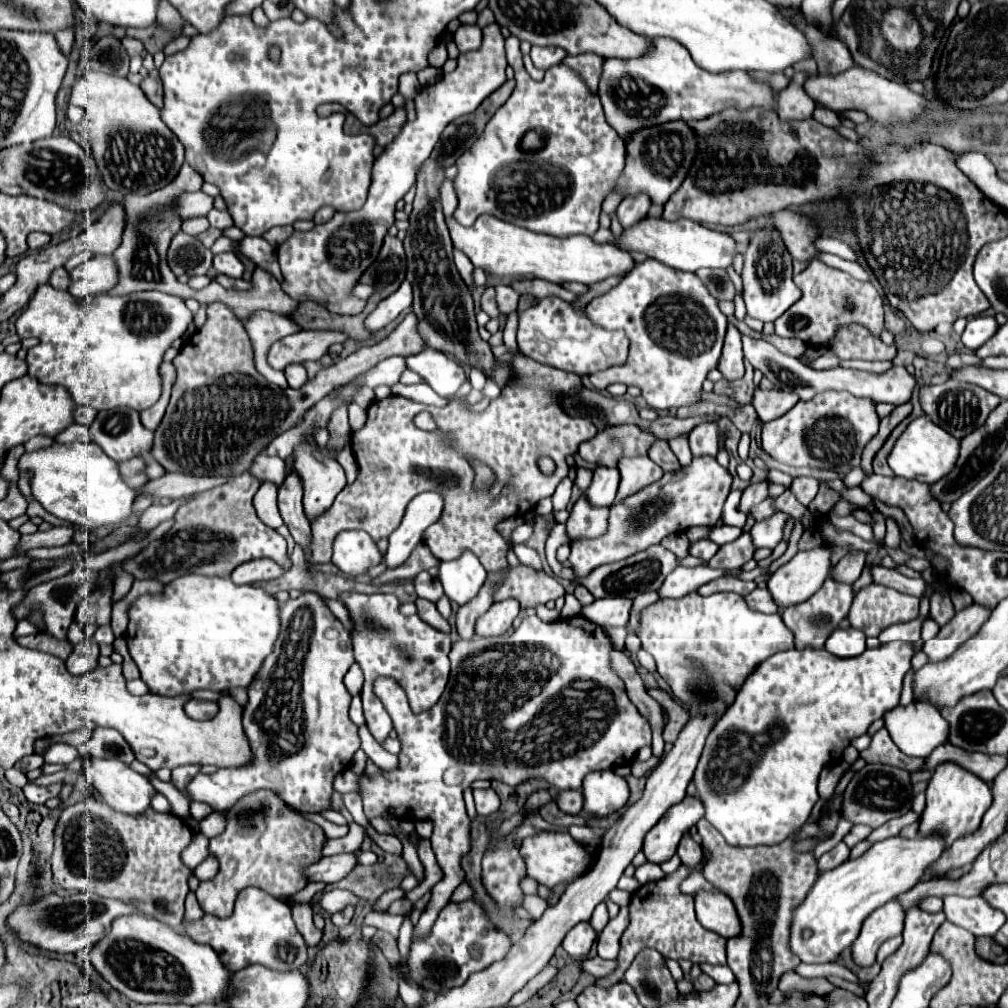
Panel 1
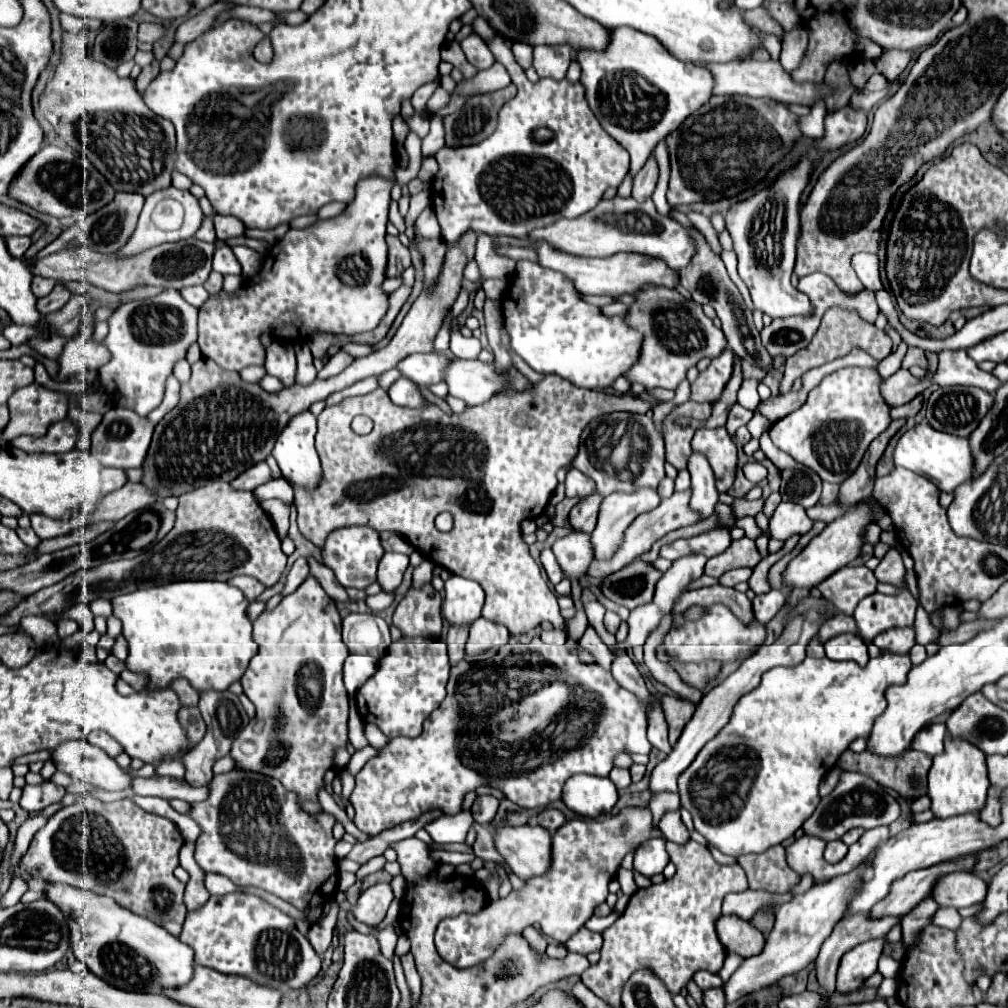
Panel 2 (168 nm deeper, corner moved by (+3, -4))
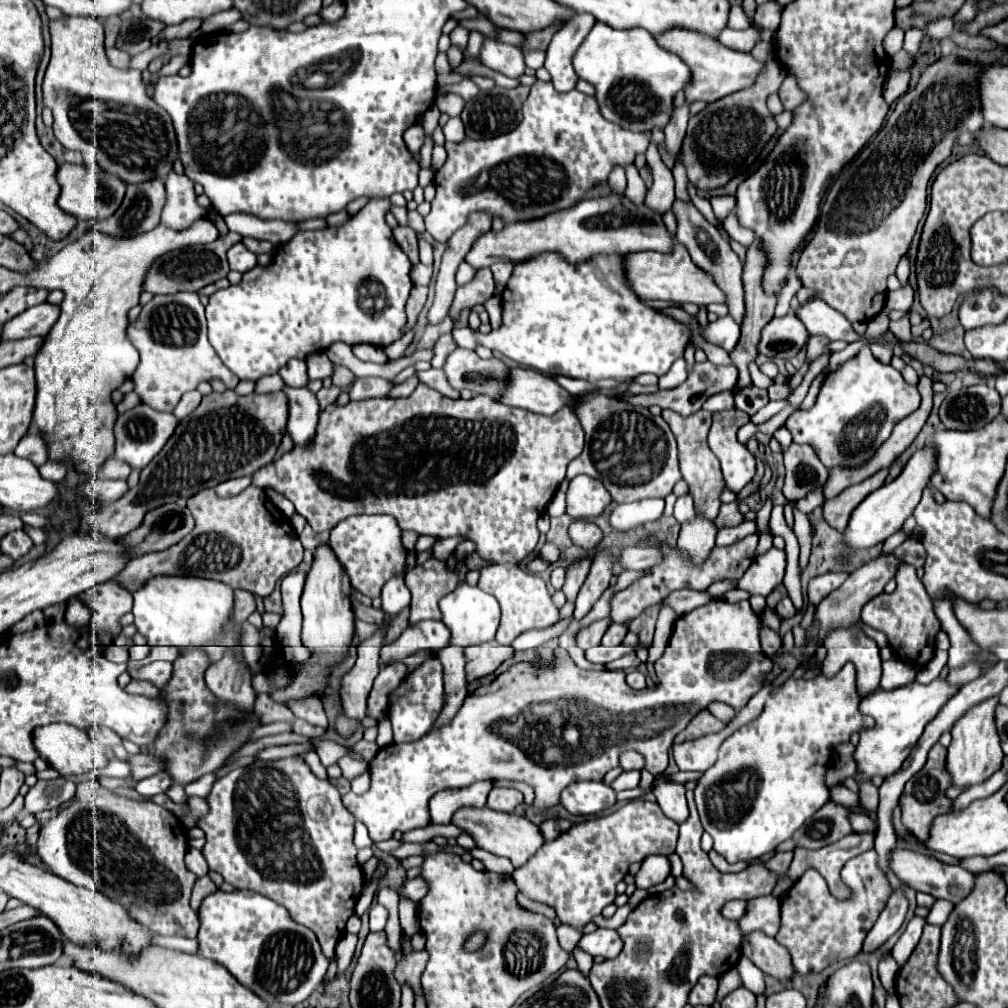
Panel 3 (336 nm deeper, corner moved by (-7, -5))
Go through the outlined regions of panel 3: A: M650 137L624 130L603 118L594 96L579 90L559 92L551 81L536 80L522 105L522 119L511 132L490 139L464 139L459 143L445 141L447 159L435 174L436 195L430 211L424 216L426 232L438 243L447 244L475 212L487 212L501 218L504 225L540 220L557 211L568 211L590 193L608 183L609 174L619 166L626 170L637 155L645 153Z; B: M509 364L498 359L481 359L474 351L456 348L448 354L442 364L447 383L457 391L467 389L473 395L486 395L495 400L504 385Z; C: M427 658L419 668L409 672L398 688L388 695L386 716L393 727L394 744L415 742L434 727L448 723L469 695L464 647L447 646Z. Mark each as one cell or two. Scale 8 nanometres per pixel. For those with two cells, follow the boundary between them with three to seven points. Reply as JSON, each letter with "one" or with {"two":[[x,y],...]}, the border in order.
{"A":"one","B":"one","C":{"two":[[436,654],[442,666],[444,693],[443,707],[434,721],[434,726]]}}

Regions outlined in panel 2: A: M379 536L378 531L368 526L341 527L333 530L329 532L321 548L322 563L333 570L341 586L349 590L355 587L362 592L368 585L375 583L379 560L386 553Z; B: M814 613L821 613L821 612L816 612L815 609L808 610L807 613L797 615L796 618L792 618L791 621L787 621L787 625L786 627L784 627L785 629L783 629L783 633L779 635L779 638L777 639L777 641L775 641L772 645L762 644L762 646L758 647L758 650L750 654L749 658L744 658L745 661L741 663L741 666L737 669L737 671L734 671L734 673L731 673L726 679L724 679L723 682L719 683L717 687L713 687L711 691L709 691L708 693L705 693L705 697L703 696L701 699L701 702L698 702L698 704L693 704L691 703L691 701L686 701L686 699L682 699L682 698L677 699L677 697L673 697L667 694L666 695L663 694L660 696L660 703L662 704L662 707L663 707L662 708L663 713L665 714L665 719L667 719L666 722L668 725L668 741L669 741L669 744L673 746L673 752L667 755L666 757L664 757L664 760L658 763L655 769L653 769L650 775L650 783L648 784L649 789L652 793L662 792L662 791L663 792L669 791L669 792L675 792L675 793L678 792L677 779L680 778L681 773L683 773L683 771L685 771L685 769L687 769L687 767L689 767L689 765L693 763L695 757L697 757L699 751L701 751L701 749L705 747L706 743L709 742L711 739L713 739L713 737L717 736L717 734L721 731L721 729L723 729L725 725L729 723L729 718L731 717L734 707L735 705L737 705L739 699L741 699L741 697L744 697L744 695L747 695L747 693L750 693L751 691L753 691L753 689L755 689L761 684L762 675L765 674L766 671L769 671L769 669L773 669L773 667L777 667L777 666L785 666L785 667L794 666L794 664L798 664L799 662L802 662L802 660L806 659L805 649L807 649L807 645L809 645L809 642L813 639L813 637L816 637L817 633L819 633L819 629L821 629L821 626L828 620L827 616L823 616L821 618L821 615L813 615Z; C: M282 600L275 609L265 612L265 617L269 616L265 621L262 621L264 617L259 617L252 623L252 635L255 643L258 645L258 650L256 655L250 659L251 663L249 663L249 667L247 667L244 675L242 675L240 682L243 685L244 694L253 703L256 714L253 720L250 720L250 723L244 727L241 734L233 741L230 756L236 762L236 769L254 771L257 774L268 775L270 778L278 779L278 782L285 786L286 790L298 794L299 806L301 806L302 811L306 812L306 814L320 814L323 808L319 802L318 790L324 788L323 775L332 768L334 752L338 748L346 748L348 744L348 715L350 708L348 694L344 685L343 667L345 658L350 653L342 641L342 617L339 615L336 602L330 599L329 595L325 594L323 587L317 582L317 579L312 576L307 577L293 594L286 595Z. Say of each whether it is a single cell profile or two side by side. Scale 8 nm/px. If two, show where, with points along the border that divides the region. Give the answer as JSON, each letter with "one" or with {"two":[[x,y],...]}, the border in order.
{"A":"one","B":{"two":[[696,704],[692,716],[685,723],[673,746]]},"C":"one"}

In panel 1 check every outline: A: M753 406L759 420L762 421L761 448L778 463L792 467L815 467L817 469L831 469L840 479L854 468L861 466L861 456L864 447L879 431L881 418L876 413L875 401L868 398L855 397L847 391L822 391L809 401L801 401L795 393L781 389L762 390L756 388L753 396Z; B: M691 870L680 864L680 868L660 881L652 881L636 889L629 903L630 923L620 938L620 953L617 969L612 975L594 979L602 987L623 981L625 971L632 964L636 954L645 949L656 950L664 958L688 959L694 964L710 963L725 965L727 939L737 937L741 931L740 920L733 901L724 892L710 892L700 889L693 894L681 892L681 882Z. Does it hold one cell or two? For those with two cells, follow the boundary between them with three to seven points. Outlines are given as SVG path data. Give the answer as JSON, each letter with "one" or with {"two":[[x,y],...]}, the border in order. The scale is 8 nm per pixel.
{"A":{"two":[[799,400],[779,417],[763,423]]},"B":{"two":[[693,894],[694,911],[697,919],[706,928],[726,939]]}}

